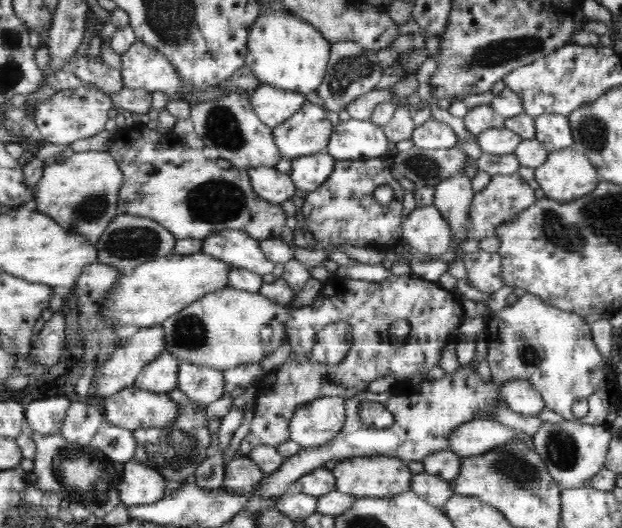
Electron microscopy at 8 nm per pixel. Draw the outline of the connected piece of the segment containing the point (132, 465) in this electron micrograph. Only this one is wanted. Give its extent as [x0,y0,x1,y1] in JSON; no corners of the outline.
[115,460,168,506]

